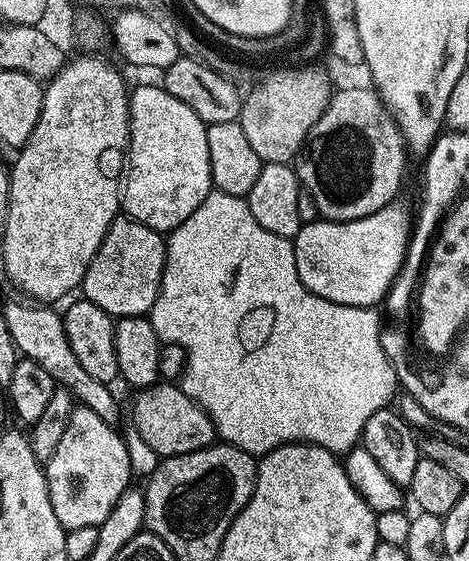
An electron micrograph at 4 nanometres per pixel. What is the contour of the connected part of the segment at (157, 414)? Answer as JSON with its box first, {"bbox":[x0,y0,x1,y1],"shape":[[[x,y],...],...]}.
{"bbox":[132,382,218,457],"shape":[[[158,382],[150,388],[140,389],[133,404],[132,427],[137,428],[143,440],[157,452],[158,457],[191,454],[200,448],[208,448],[218,439],[213,420],[176,383]]]}

